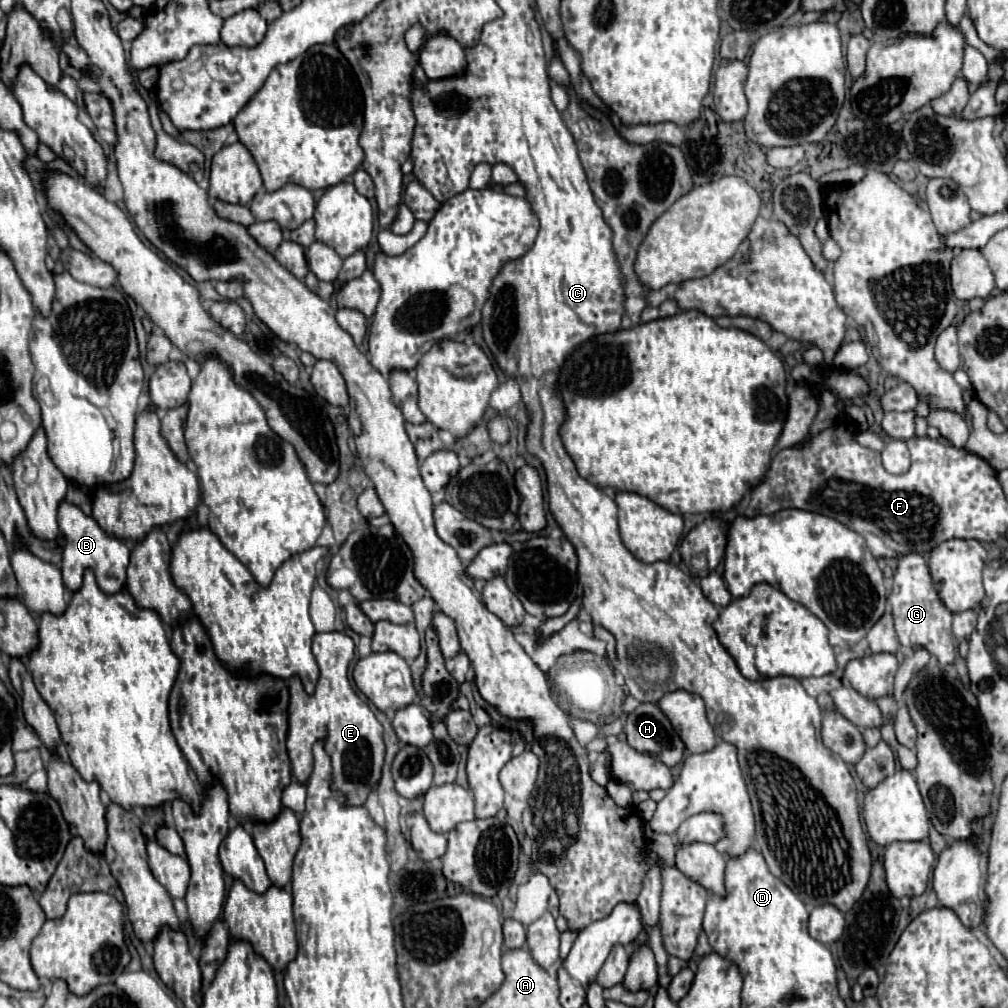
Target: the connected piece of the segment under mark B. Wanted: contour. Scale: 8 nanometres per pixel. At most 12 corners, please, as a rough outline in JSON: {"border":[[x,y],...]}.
{"border":[[77,505],[57,513],[63,583],[77,591],[89,567],[105,593],[127,581],[129,547]]}

